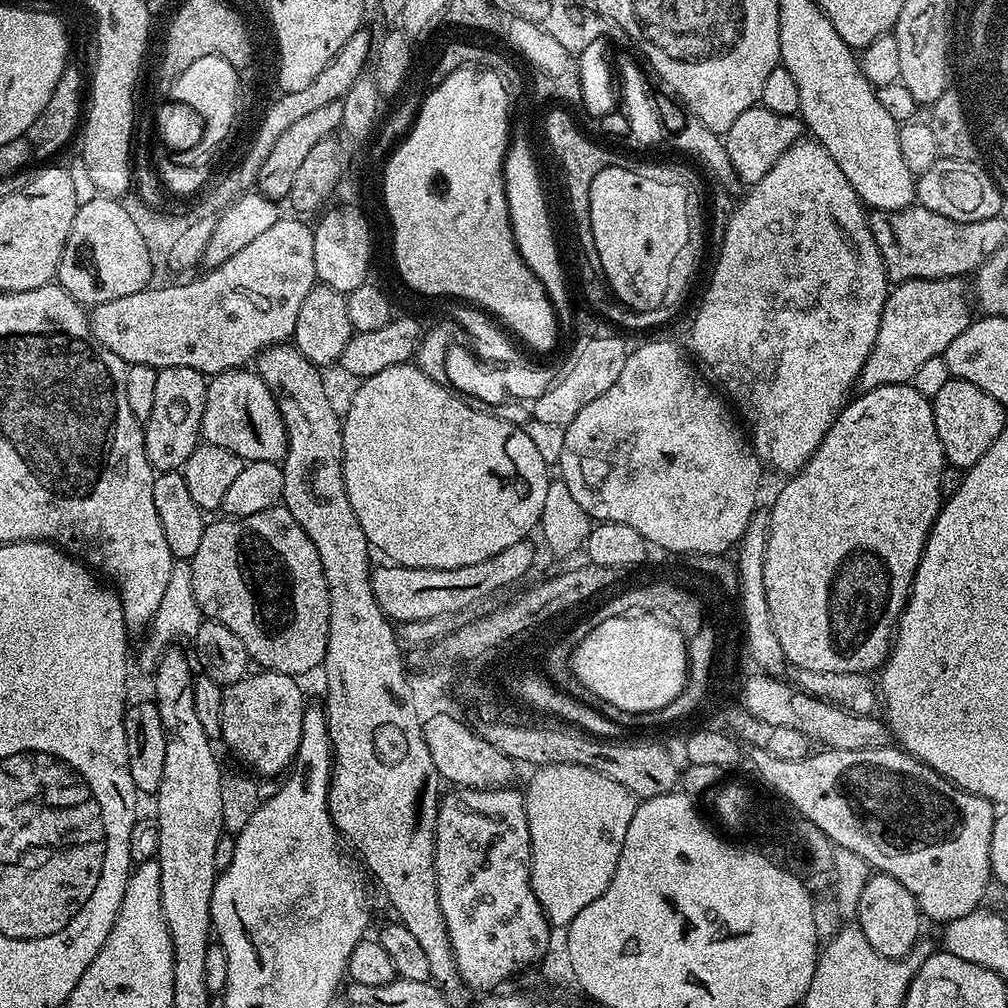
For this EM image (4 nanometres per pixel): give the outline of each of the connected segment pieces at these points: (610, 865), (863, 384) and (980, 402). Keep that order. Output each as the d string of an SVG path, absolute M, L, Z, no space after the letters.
M545 764L537 767L533 772L536 773L533 774L532 781L528 784L528 792L523 793L528 825L530 826L530 846L532 847L532 889L544 913L548 916L549 925L566 926L575 916L582 914L582 910L586 910L586 906L590 906L590 902L594 902L594 898L598 898L604 893L606 886L610 886L610 882L614 878L614 870L618 866L618 854L622 854L622 842L626 842L626 830L630 827L630 818L634 818L634 810L638 800L630 790L626 790L626 786L614 782L614 778L610 778L601 772L593 772L582 766Z
M960 278L907 280L896 284L889 291L882 310L882 322L878 326L878 338L874 338L874 346L860 371L858 384L861 389L867 390L887 384L907 384L928 359L943 356L946 346L950 346L950 342L954 342L954 338L958 338L958 334L962 334L962 330L966 330L966 326L974 319L974 308L969 302L970 288L964 283Z
M950 378L936 396L931 397L934 426L938 430L938 442L942 442L944 459L951 467L967 470L990 450L994 438L1002 434L1006 426L1006 410L986 390L978 390L965 380Z

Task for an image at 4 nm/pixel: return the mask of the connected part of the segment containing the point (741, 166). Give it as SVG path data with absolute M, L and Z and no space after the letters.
M757 106L740 115L734 126L730 126L730 130L723 133L722 139L737 177L741 181L744 179L745 185L751 186L766 178L766 174L782 158L782 154L786 154L795 144L801 143L800 135L805 135L805 132L799 115L774 114L774 110Z

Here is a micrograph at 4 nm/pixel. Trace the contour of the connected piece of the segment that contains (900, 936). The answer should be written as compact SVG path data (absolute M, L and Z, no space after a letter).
M876 872L869 877L854 916L855 919L858 918L857 927L865 934L870 946L884 957L903 959L913 951L912 946L920 932L922 913L910 890L892 875Z

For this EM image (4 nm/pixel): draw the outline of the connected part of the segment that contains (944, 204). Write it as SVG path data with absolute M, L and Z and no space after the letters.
M936 160L930 170L916 176L916 199L919 207L954 218L954 222L982 222L1002 212L999 186L992 179L989 169L976 160Z

